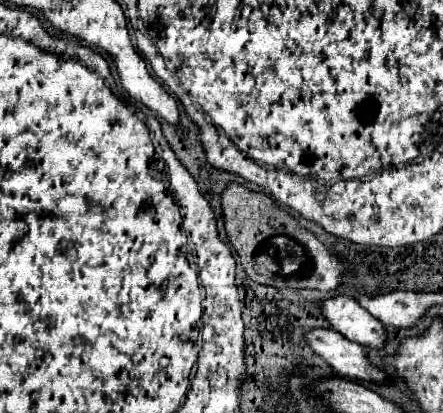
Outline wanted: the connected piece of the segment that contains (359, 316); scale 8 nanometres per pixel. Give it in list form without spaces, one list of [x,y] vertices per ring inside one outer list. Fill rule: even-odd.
[[[346,294],[320,302],[322,316],[332,324],[334,330],[344,334],[348,340],[366,344],[370,348],[382,348],[386,334],[380,320],[364,310],[356,300]]]

